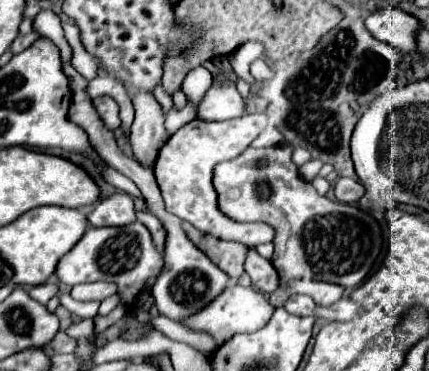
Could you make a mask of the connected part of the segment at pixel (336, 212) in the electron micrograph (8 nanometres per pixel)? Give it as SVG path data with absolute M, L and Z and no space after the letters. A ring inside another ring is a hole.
M286 143L268 149L248 147L236 159L218 163L214 167L214 187L218 191L220 209L236 221L264 221L272 223L276 229L276 269L270 261L260 257L256 249L252 249L248 255L246 273L252 279L252 287L262 293L272 293L278 289L278 275L280 287L286 287L286 283L294 279L336 283L344 289L358 287L374 265L372 217L358 207L318 195L312 185L298 175L298 167L290 157L292 147ZM260 183L268 185L268 197L258 197L254 187Z

